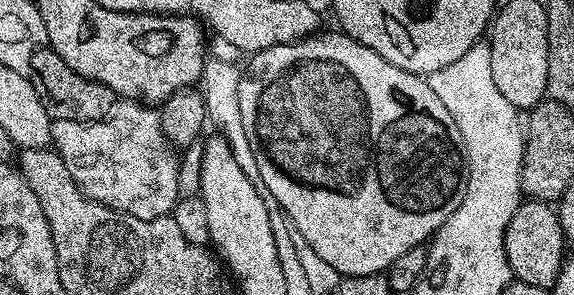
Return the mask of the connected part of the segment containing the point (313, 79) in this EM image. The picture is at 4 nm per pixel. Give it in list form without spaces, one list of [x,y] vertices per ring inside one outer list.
[[[324,30],[322,33],[309,35],[305,39],[298,39],[296,43],[271,47],[265,52],[266,58],[289,62],[286,64],[282,79],[279,79],[263,95],[263,111],[260,114],[260,122],[253,129],[279,129],[277,137],[273,135],[271,143],[277,147],[279,161],[283,161],[285,167],[289,167],[289,171],[287,173],[285,171],[258,171],[257,179],[262,190],[273,200],[274,206],[283,210],[290,226],[299,231],[301,237],[305,237],[309,249],[313,249],[313,253],[317,253],[317,257],[321,257],[321,261],[325,265],[329,265],[332,272],[343,277],[383,273],[393,265],[393,261],[396,261],[397,257],[401,257],[401,253],[409,253],[409,249],[426,244],[438,231],[439,226],[451,216],[453,209],[457,209],[463,191],[467,187],[465,160],[460,140],[457,138],[459,130],[453,117],[449,117],[449,109],[445,109],[445,105],[441,105],[437,93],[433,93],[433,89],[429,89],[424,76],[414,75],[405,69],[397,69],[397,65],[385,61],[385,57],[373,53],[373,49],[357,43],[353,37],[344,35],[342,30],[334,30],[327,32]]]

